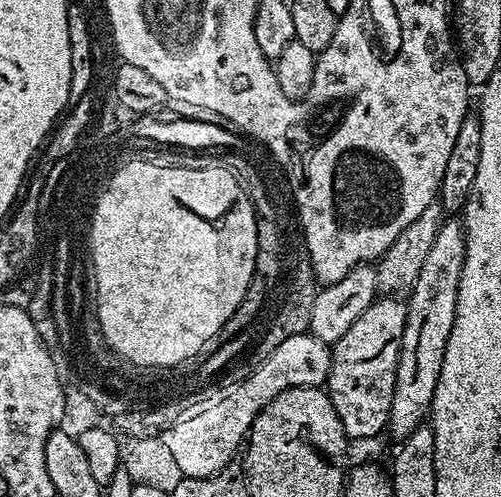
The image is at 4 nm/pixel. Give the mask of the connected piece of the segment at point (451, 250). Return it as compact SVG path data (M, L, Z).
M443 220L406 301L404 339L400 343L400 359L396 363L396 387L392 391L388 426L388 433L395 437L395 442L405 441L416 427L423 425L434 406L440 367L444 367L444 347L448 347L448 335L452 335L452 327L458 319L458 292L467 256L468 233L463 229L461 220Z

